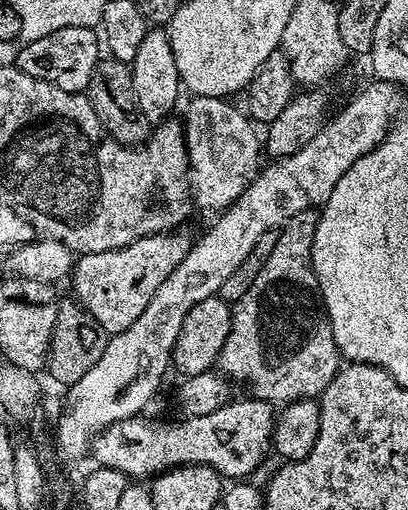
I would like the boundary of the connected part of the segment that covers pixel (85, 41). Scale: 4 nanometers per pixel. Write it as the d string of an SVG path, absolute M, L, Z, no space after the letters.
M91 27L60 28L56 32L48 32L48 36L40 36L40 40L25 43L19 49L16 65L28 76L36 80L44 80L56 88L64 88L64 92L83 93L92 80L92 72L100 57L100 38Z

